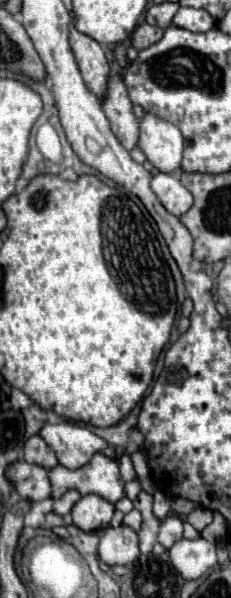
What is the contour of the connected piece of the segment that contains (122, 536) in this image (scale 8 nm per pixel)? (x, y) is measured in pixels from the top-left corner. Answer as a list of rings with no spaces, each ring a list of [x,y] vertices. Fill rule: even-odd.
[[[120,525],[108,527],[98,545],[98,557],[106,565],[130,565],[140,555],[138,551],[138,535],[134,529]]]

